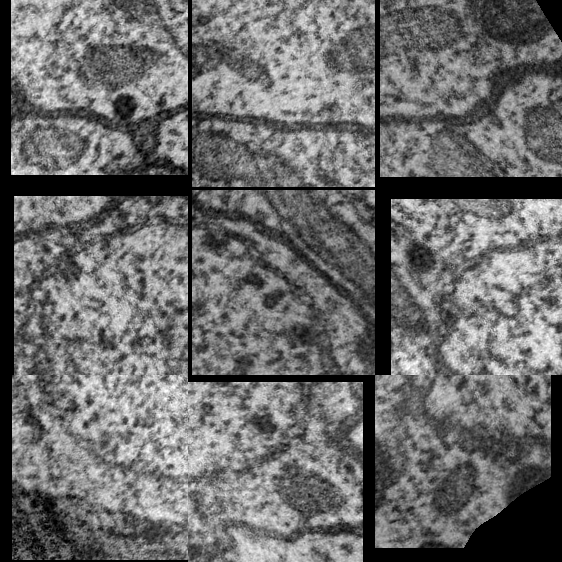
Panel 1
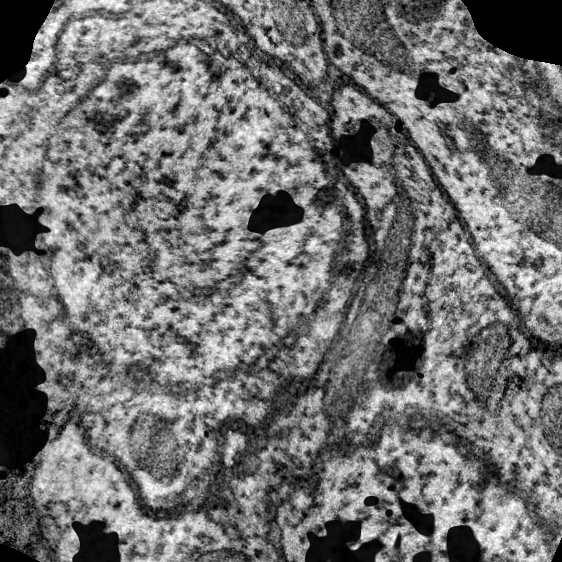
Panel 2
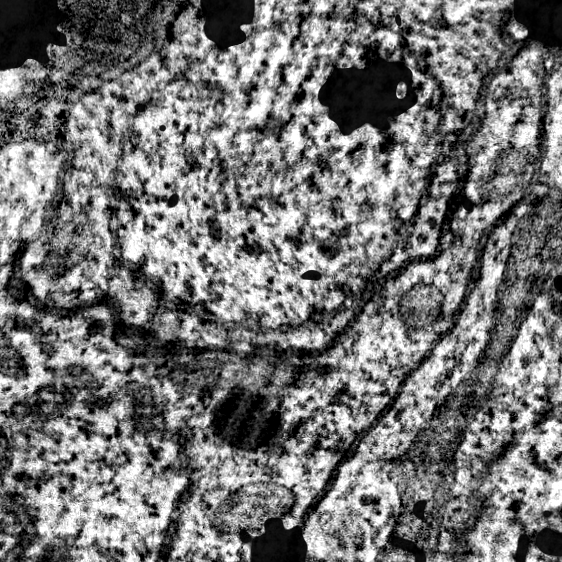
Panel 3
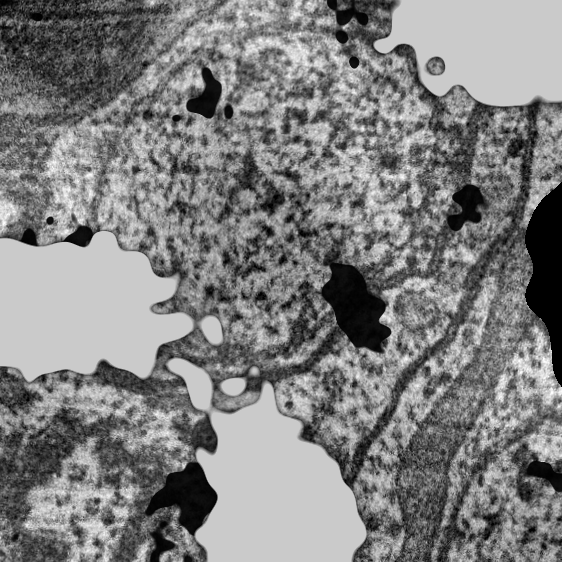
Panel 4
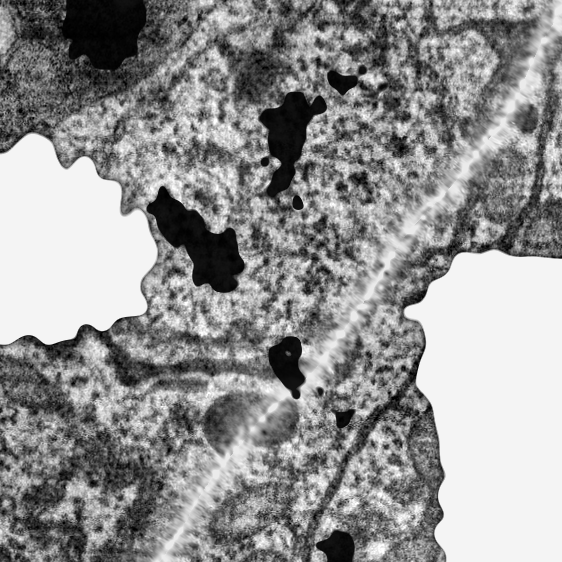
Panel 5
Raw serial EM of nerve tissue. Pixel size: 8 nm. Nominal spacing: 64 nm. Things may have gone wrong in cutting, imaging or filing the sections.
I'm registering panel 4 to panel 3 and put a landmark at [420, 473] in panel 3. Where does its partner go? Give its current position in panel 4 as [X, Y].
[417, 494]

